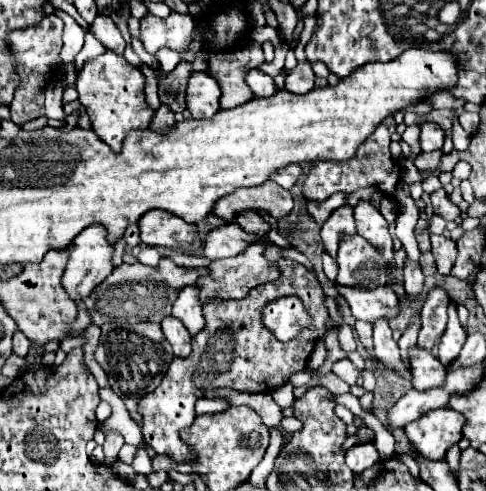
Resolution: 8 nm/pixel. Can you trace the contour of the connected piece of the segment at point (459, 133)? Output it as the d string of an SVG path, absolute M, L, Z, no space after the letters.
M456 118L454 121L452 140L454 149L458 151L466 150L470 144L470 136L461 127L458 118Z

